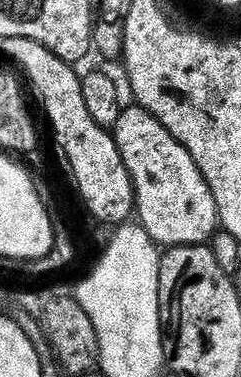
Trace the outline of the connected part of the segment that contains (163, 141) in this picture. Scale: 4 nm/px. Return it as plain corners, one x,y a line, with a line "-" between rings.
136,105
126,106
115,119
117,128
112,128
113,140
117,142
125,168
133,178
133,186
146,195
149,207
161,211
145,211
139,224
157,245
166,248
188,244
189,235
201,235
205,227
218,222
217,206
201,171
195,165
191,153
151,113

